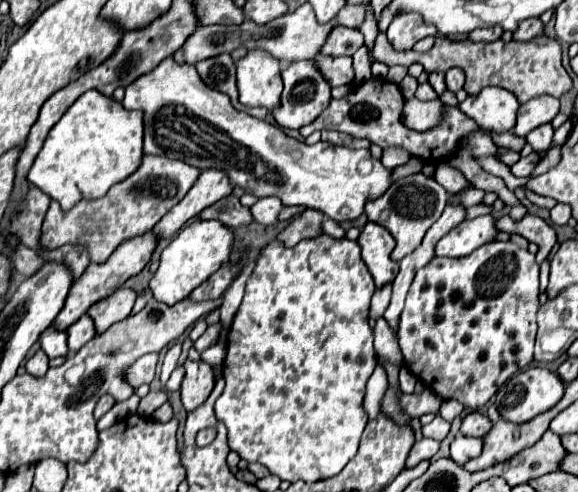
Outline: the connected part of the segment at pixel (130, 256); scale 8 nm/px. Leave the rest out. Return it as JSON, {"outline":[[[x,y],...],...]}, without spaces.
{"outline":[[[152,231],[152,233],[144,233],[144,235],[140,235],[140,237],[132,237],[132,239],[124,241],[124,243],[112,253],[112,257],[110,257],[106,263],[100,263],[100,265],[90,263],[88,269],[82,273],[82,277],[74,281],[74,285],[72,285],[68,297],[66,297],[64,309],[58,313],[58,317],[56,317],[54,323],[52,323],[54,329],[56,329],[56,331],[66,331],[72,323],[76,323],[76,321],[92,307],[92,303],[96,303],[96,301],[108,297],[112,291],[116,291],[118,287],[122,287],[122,283],[124,283],[128,277],[138,275],[138,273],[148,265],[150,257],[152,257],[152,253],[154,253],[154,249],[156,249],[156,245],[158,245],[156,233],[154,233],[154,231]]]}

